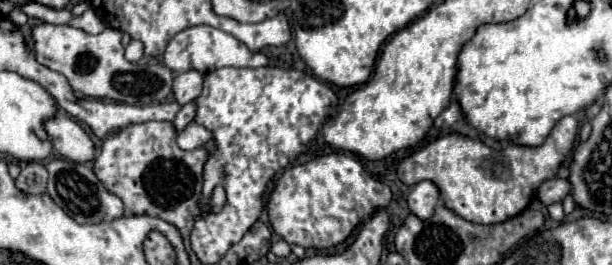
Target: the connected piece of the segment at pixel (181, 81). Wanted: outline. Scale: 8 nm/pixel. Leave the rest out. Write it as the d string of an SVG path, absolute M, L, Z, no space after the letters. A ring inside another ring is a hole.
M187 70L187 72L181 72L179 76L175 76L175 82L173 82L175 100L181 106L195 100L203 90L203 78L205 76L197 70Z

